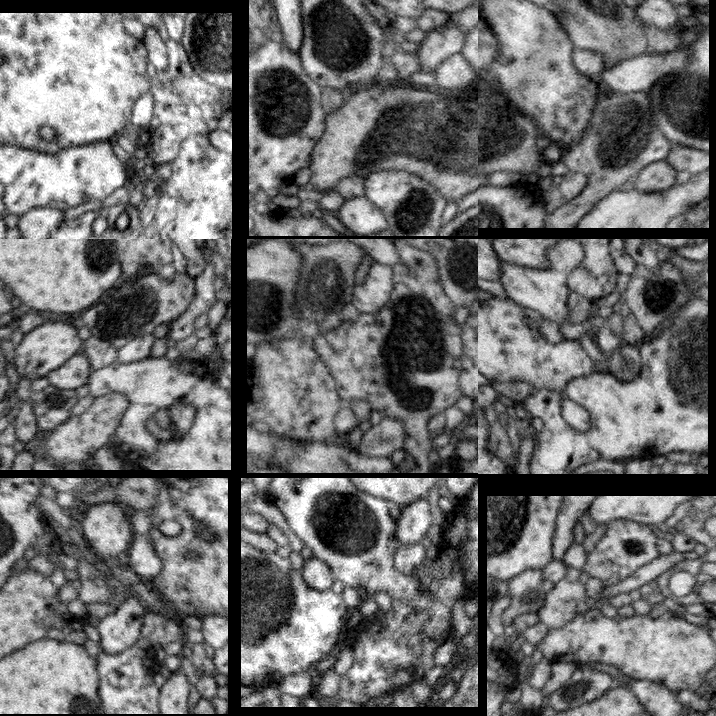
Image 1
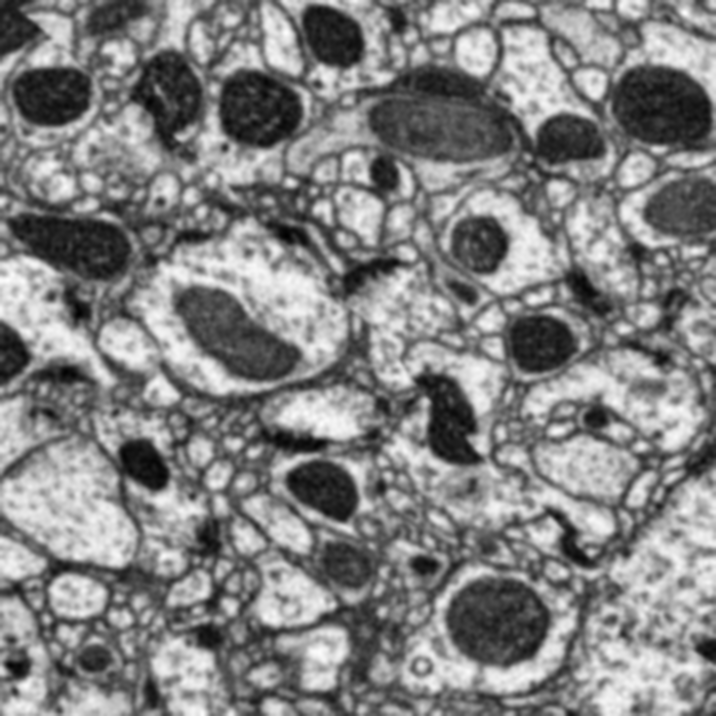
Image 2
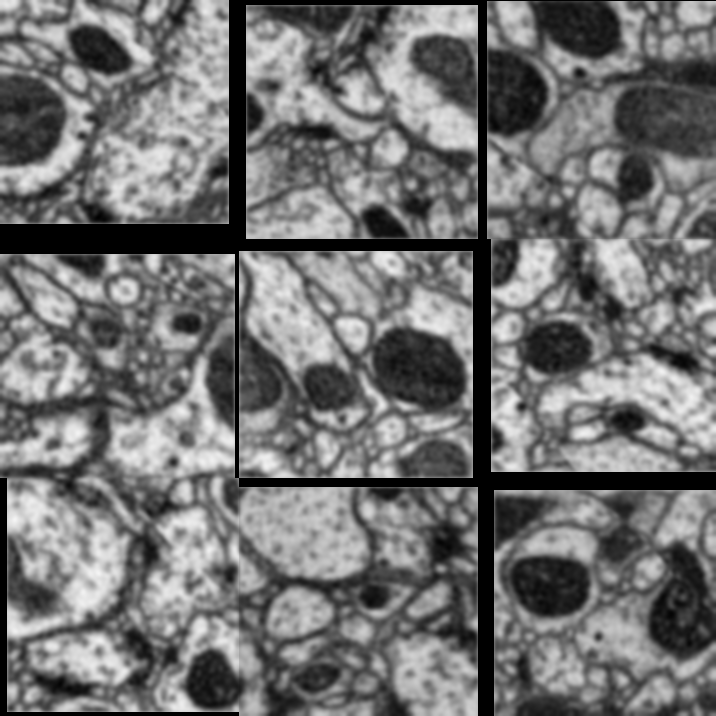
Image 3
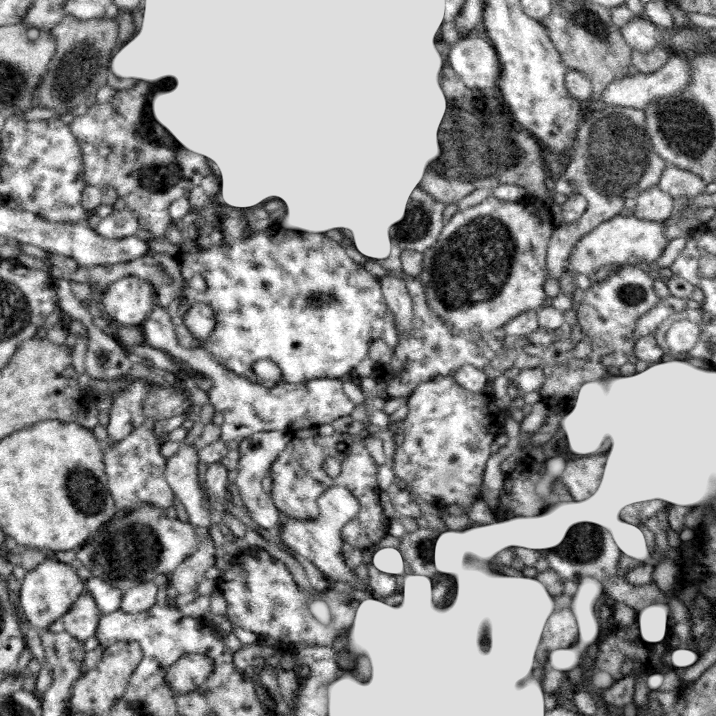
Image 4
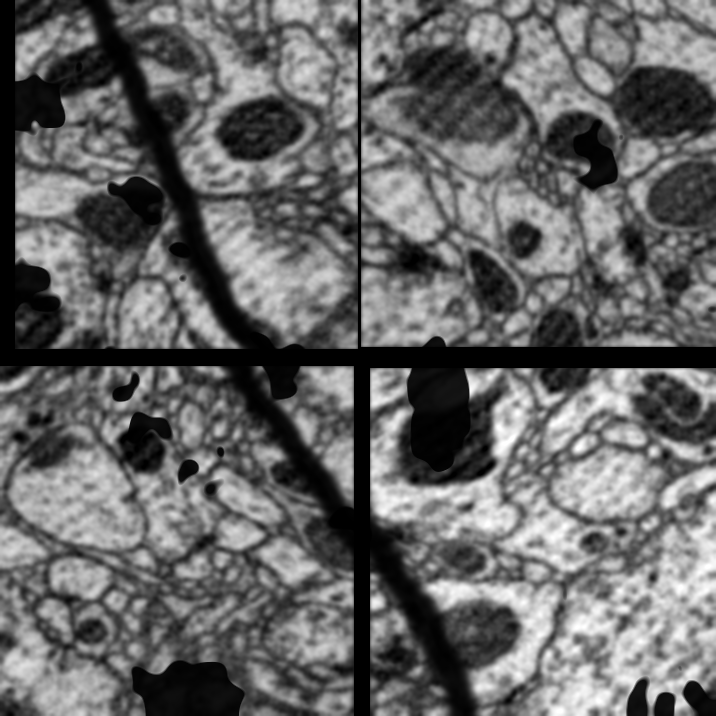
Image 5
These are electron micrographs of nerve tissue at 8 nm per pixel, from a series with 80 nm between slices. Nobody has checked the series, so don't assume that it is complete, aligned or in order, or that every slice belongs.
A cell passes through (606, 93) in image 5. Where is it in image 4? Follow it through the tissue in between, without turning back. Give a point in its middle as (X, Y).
(637, 90)

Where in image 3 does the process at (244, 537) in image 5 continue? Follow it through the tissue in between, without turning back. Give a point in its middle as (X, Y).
(0, 295)

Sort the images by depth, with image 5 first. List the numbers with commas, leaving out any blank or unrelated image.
5, 2, 3, 1, 4

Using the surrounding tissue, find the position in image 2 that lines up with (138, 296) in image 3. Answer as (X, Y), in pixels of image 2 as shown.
(385, 534)

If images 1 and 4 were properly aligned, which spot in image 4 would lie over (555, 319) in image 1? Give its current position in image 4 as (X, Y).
(325, 567)

